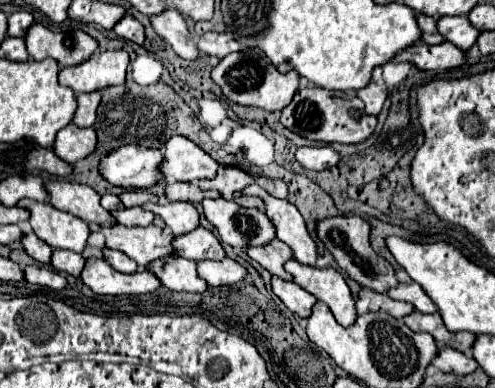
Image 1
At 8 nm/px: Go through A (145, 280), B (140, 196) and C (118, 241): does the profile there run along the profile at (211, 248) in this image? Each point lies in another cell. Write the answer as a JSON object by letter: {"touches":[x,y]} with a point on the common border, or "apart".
{"A":"apart","B":"apart","C":{"touches":[173,246]}}

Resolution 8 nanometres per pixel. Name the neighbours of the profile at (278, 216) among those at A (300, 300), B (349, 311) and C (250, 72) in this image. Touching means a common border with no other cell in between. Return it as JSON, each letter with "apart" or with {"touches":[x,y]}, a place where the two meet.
{"A":"apart","B":{"touches":[303,264]},"C":"apart"}

